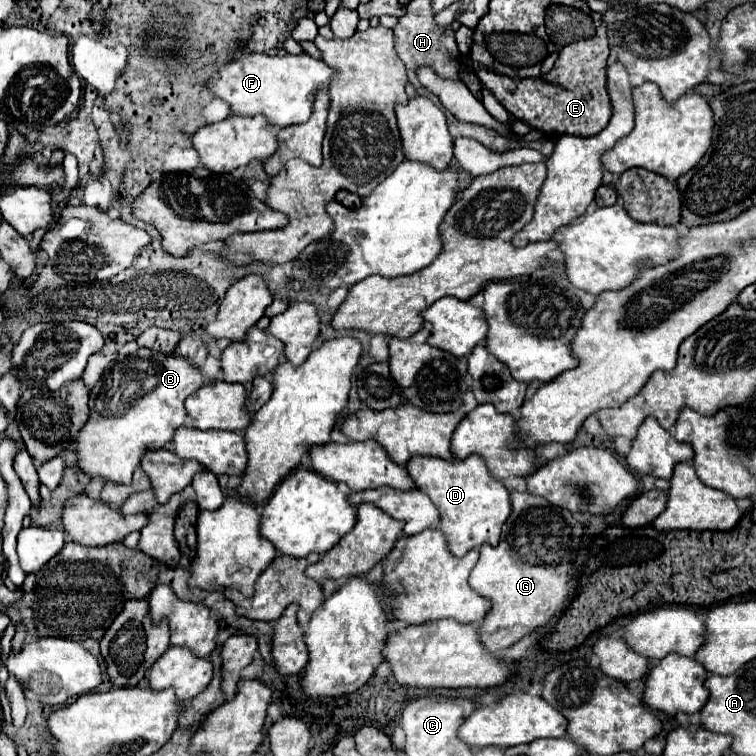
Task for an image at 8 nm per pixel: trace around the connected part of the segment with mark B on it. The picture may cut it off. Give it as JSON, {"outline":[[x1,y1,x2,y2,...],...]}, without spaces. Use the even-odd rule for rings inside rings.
{"outline":[[139,349,135,355,117,359,109,369,105,369,97,385,91,389,91,395,89,395,91,413,89,413,85,427,79,431,79,437,75,439,75,453,77,453,79,469,83,469,83,473,91,479,101,477,103,481,109,481,109,483,129,485,131,475,137,469,141,457,147,451,161,449,163,445,167,445,175,429,179,429,185,423,187,411,183,403,187,395,195,393,205,383,211,383,211,381,207,381,199,373,199,369,191,367,191,363,183,357,173,357,173,355,163,357,163,353]]}

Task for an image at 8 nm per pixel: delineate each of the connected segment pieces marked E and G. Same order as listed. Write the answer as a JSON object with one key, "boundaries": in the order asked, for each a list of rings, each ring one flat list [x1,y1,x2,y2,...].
{"boundaries":[[[599,29,591,41,579,41,579,45,565,45,553,65,553,69,543,77,535,67,531,73,495,73,493,57,487,53,485,45,471,45,471,63,473,71,487,87,497,101,515,117,527,123,533,129,539,129,547,135,595,135,611,119,611,103,605,89,607,83,607,57,609,41,607,29]],[[511,491,511,515,503,525,497,547,481,545,481,557,469,575,469,585,491,601,491,609,479,623,479,637,487,651,511,647,521,637,549,623,573,597,569,587,571,559,583,535,583,525,567,509,551,507,543,497]]]}

